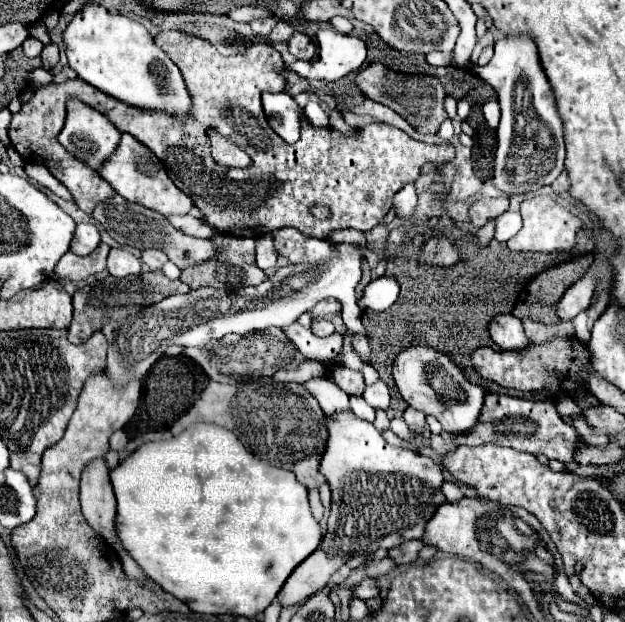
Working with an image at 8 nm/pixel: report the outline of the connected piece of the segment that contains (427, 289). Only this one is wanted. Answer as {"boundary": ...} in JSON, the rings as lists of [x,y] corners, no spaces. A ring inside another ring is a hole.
{"boundary":[[[492,239],[486,247],[476,247],[472,251],[466,251],[464,249],[464,259],[462,263],[450,267],[450,269],[438,269],[438,267],[426,267],[426,265],[418,265],[416,263],[416,251],[418,251],[418,241],[416,245],[408,245],[404,247],[404,251],[400,253],[400,257],[392,257],[386,265],[386,277],[396,277],[398,285],[400,285],[400,295],[396,299],[396,303],[382,311],[382,313],[376,313],[372,309],[366,309],[362,313],[362,323],[368,327],[368,331],[372,333],[370,339],[372,339],[372,349],[374,349],[374,363],[372,367],[378,371],[380,379],[384,379],[390,387],[390,395],[392,395],[392,409],[400,409],[404,411],[406,409],[406,403],[404,399],[400,397],[398,393],[398,387],[394,385],[394,379],[392,379],[392,361],[394,357],[410,347],[410,345],[424,345],[424,347],[432,347],[432,349],[438,349],[440,353],[444,353],[446,357],[452,359],[454,365],[458,365],[466,379],[470,379],[472,383],[478,383],[486,393],[506,393],[506,389],[502,389],[500,385],[494,385],[494,383],[486,383],[478,377],[478,373],[474,371],[472,367],[472,353],[480,347],[492,347],[492,349],[498,349],[496,343],[490,339],[490,321],[496,317],[496,315],[506,315],[506,313],[512,313],[516,301],[518,301],[518,295],[522,293],[522,289],[542,271],[550,269],[552,265],[556,265],[560,261],[560,255],[526,255],[526,253],[516,253],[516,251],[510,251],[506,247],[506,243],[498,243],[496,239]]]}

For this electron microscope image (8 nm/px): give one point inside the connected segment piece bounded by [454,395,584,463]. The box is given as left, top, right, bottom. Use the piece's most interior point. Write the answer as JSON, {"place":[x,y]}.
{"place":[534,427]}

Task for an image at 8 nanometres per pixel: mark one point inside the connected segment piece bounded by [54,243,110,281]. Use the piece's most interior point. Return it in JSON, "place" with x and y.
{"place":[72,267]}

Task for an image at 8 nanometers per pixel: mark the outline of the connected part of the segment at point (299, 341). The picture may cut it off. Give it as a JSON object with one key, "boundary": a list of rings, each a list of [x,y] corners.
{"boundary":[[[298,323],[290,325],[284,333],[306,359],[312,359],[318,363],[334,361],[340,353],[340,347],[342,347],[342,335],[340,333],[334,333],[330,337],[320,339],[310,329],[304,329]]]}

